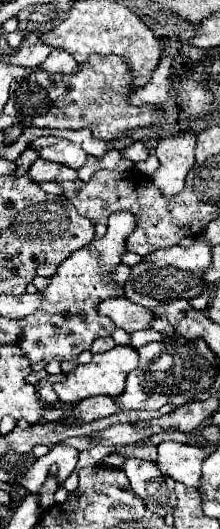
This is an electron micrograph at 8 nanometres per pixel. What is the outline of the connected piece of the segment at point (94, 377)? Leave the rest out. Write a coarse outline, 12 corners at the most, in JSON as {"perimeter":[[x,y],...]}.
{"perimeter":[[117,345],[77,365],[53,389],[61,403],[119,397],[137,351]]}

